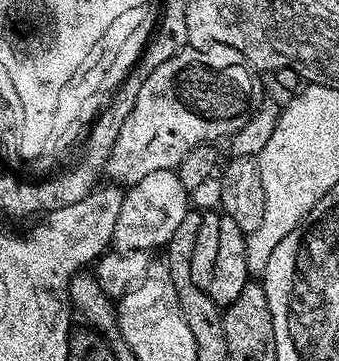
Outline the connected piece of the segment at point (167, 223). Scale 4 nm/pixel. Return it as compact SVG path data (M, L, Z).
M177 170L148 173L144 181L129 184L125 188L120 205L120 217L116 217L113 246L119 251L149 251L165 248L166 242L176 233L180 221L191 210L191 196L180 181Z

